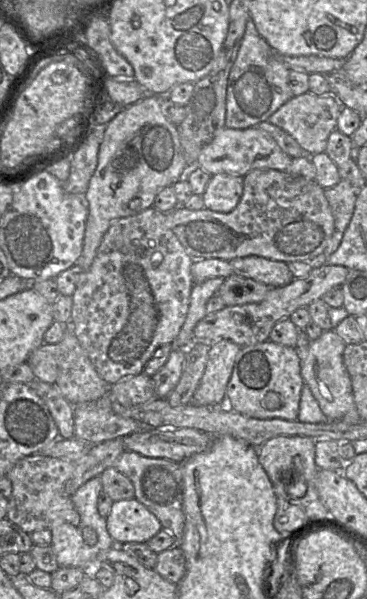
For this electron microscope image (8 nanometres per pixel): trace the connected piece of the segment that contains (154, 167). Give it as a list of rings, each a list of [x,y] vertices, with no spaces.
[[[149,94],[118,113],[108,124],[99,147],[97,168],[85,193],[88,216],[82,254],[75,266],[87,270],[103,236],[116,220],[152,207],[156,194],[188,172],[177,126],[166,117],[166,95]]]

